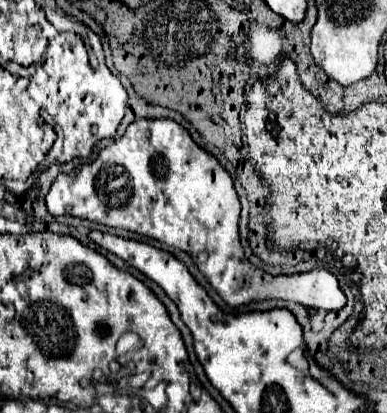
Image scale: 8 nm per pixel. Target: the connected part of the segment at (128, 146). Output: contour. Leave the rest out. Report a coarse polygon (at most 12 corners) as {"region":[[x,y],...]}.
{"region":[[136,119],[46,195],[186,251],[230,307],[338,311],[326,269],[246,259],[230,173],[172,119]]}

